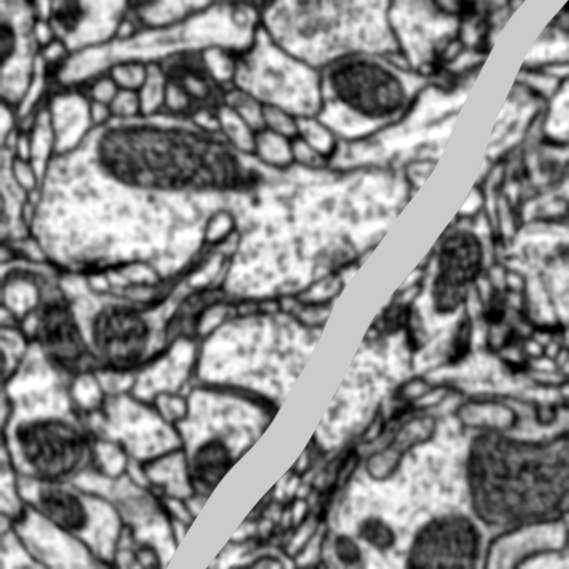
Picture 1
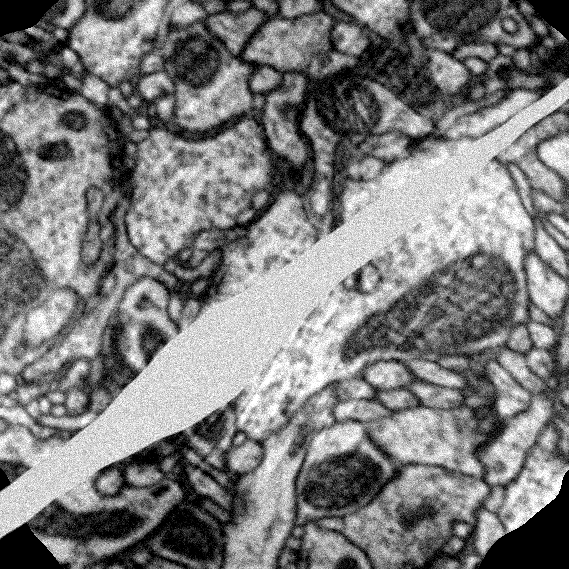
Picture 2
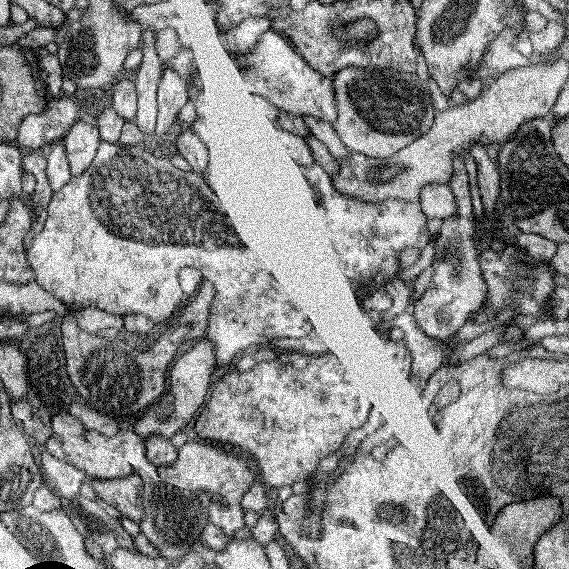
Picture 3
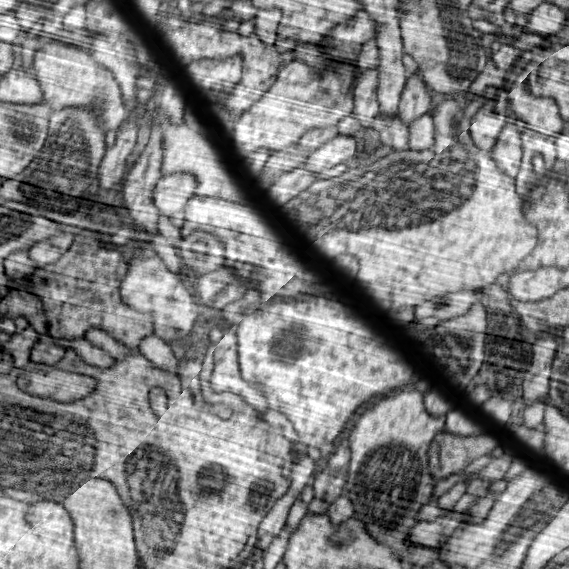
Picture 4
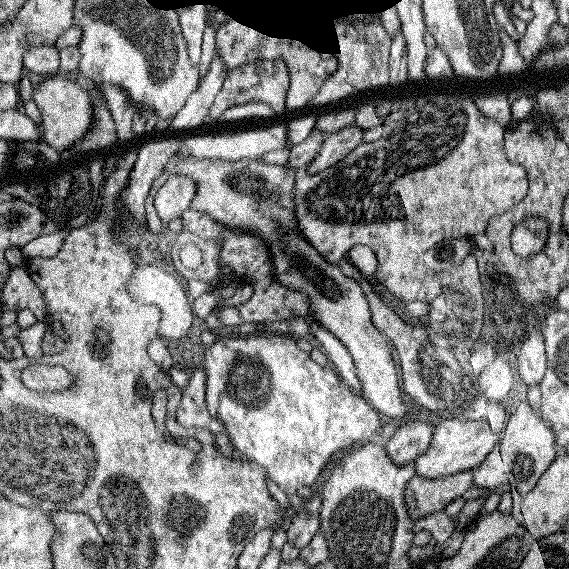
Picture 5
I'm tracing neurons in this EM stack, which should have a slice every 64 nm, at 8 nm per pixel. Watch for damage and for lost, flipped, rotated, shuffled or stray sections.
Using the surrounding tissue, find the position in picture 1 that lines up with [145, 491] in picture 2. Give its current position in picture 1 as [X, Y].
[523, 263]

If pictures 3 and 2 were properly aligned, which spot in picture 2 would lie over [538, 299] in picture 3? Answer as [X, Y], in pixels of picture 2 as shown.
[88, 387]

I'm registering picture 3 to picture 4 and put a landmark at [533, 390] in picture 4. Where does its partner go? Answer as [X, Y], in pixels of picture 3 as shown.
[21, 405]

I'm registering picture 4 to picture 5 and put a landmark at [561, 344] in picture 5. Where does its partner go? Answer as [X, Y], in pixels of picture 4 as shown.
[567, 373]

